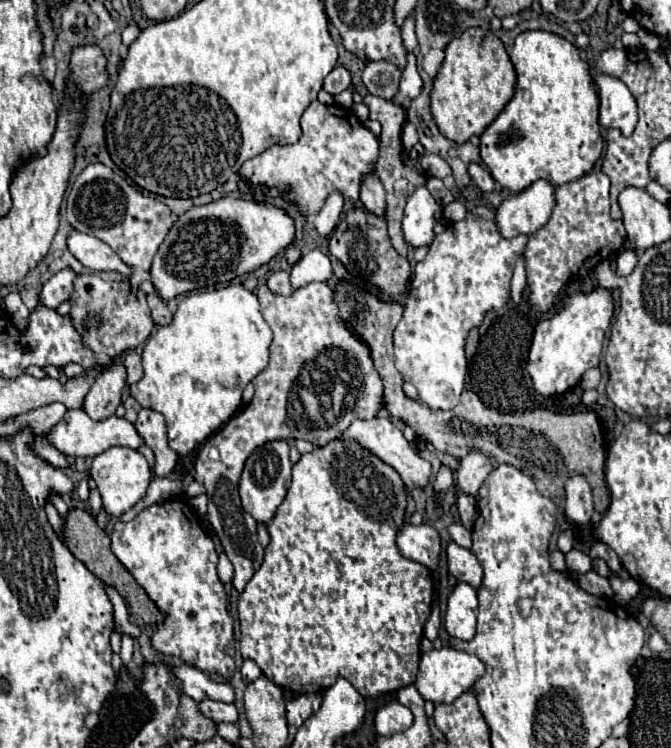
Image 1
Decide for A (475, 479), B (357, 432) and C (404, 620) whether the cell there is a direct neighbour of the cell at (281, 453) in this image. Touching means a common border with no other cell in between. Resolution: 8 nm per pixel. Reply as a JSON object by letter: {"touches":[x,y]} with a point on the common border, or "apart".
{"A":"apart","B":"apart","C":{"touches":[283,497]}}

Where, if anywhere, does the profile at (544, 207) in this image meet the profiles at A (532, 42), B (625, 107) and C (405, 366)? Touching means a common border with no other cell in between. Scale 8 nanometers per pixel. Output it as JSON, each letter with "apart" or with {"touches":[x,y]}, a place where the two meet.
{"A":{"touches":[531,184]},"B":"apart","C":{"touches":[501,232]}}

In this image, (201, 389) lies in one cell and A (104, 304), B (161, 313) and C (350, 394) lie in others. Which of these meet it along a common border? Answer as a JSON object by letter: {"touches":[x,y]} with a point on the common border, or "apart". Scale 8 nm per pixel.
{"A":{"touches":[146,340]},"B":{"touches":[167,324]},"C":{"touches":[271,332]}}

